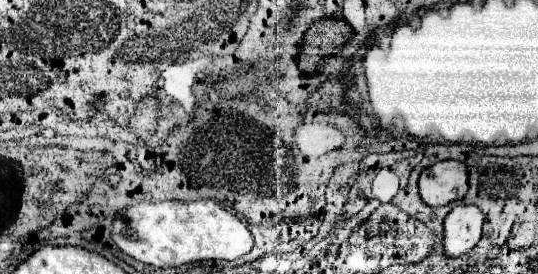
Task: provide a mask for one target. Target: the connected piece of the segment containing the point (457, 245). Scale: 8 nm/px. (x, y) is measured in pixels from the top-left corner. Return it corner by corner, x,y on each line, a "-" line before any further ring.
458,204
444,220
444,250
448,256
470,252
480,240
484,214
474,204

